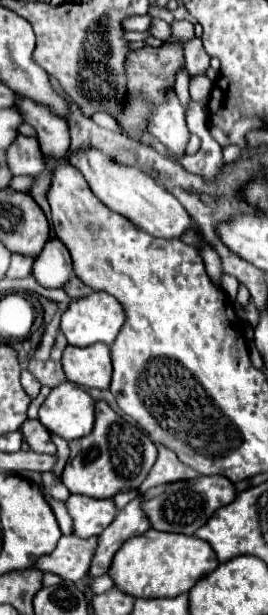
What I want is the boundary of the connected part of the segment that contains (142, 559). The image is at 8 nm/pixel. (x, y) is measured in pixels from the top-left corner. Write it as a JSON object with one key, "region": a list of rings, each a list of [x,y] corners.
{"region":[[[150,528],[144,536],[130,538],[116,552],[114,568],[110,568],[108,574],[112,576],[116,588],[122,588],[136,598],[174,598],[188,592],[216,566],[218,558],[204,540],[186,534],[166,534]]]}

